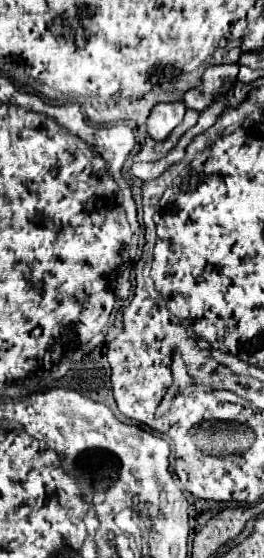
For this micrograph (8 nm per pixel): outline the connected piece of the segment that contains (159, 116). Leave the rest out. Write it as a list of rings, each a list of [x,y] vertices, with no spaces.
[[[160,102],[152,108],[148,118],[148,134],[154,140],[164,140],[184,118],[184,102]]]

